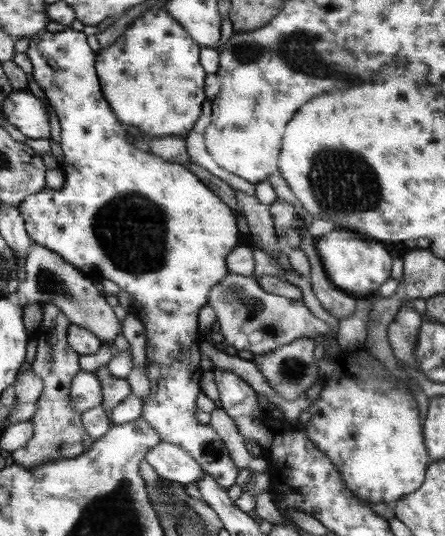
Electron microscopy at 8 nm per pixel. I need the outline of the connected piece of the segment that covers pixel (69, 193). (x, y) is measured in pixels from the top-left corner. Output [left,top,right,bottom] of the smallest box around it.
[19,26,239,491]

